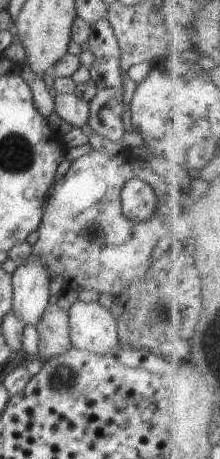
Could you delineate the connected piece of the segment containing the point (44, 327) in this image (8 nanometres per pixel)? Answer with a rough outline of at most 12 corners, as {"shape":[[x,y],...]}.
{"shape":[[57,304],[35,329],[41,362],[71,348],[67,312]]}

